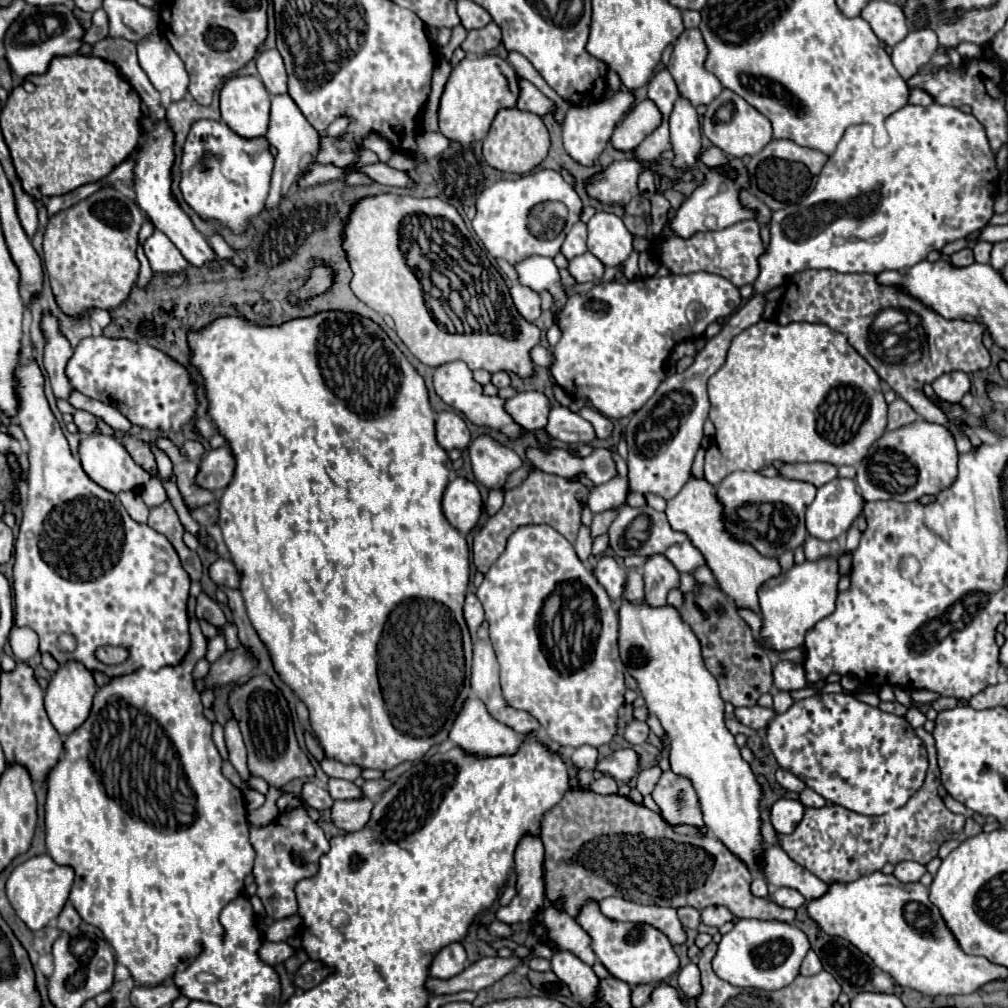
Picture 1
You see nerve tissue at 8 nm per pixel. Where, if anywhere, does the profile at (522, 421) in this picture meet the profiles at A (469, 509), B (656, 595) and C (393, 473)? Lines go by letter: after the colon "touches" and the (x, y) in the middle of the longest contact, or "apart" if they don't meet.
A: apart
B: apart
C: apart

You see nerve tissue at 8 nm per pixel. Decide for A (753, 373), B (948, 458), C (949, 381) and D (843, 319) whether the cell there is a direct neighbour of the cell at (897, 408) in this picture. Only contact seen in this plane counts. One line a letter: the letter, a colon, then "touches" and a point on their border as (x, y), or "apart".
A: touches (887, 417)
B: touches (903, 426)
C: apart
D: touches (910, 405)

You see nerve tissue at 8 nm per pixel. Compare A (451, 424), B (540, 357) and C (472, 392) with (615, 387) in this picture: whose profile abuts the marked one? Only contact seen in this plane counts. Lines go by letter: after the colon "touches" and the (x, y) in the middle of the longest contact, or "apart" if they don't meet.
A: apart
B: touches (553, 357)
C: apart

